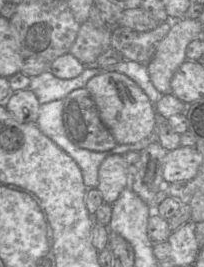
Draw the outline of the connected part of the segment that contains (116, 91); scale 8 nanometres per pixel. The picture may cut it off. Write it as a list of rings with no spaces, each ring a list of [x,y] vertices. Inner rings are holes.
[[[100,72],[92,77],[85,87],[98,109],[99,116],[117,144],[132,144],[147,138],[155,126],[153,106],[145,92],[128,76],[118,72]]]

